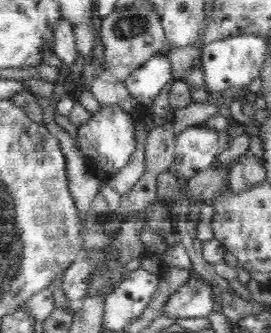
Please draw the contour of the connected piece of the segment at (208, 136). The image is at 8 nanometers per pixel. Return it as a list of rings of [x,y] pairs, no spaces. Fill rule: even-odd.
[[[202,124],[191,125],[176,133],[175,159],[165,172],[171,173],[177,181],[179,177],[189,181],[197,172],[211,167],[217,155],[229,149],[230,142],[225,134],[219,135]]]

